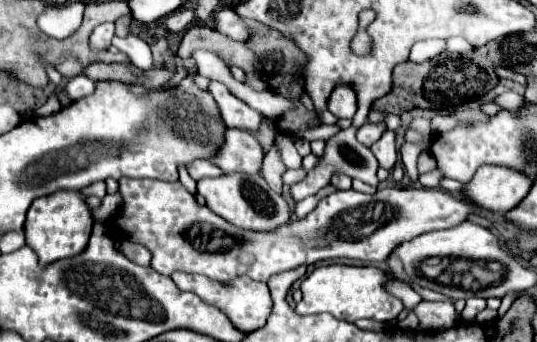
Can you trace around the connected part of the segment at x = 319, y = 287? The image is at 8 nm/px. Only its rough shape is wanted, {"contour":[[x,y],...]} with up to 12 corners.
{"contour":[[318,266],[298,314],[394,320],[402,302],[376,266]]}

